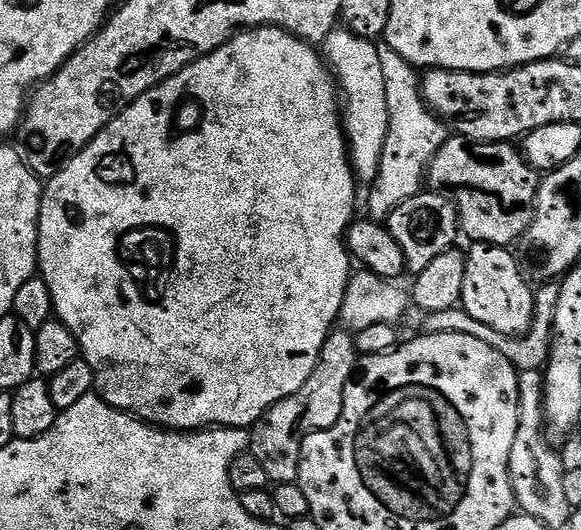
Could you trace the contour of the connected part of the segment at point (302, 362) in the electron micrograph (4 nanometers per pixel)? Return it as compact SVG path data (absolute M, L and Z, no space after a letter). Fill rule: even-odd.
M256 27L243 30L226 42L223 47L216 49L203 59L195 63L189 63L180 73L176 73L168 81L164 81L158 87L153 87L148 93L144 93L128 109L124 109L112 120L94 140L87 145L74 159L69 159L62 170L55 173L45 184L40 205L40 217L38 218L38 271L40 277L48 285L52 293L54 310L57 318L63 325L72 329L72 333L78 342L81 358L88 361L94 370L94 385L97 394L103 401L114 407L117 411L125 411L143 423L148 423L163 429L172 431L200 431L212 427L241 427L253 428L258 418L266 411L271 411L280 401L292 397L312 377L312 369L316 369L320 349L324 345L326 336L338 323L340 305L344 301L346 286L352 274L352 260L346 249L346 233L351 223L355 222L354 202L358 199L358 187L355 172L352 170L350 149L346 141L346 132L342 125L342 113L340 110L340 91L336 86L336 80L331 68L327 67L325 58L311 44L297 37L283 27Z

